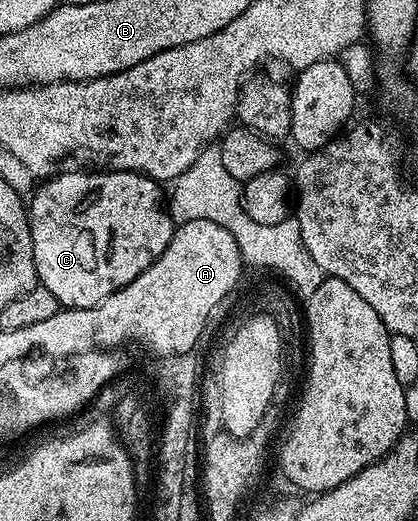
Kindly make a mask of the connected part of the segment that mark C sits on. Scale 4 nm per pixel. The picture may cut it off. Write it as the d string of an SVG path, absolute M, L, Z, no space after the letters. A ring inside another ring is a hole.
M80 170L44 179L29 200L33 262L41 287L49 290L63 308L92 308L133 282L171 241L173 221L165 207L164 189L159 188L160 181L140 172Z

